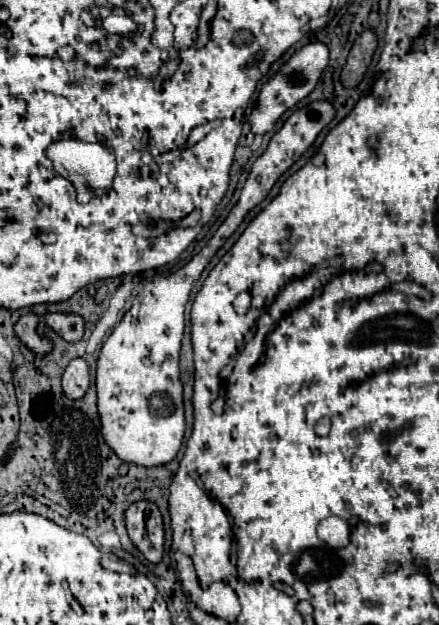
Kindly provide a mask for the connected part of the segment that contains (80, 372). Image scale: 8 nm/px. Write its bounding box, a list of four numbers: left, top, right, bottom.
[62,358,90,400]

